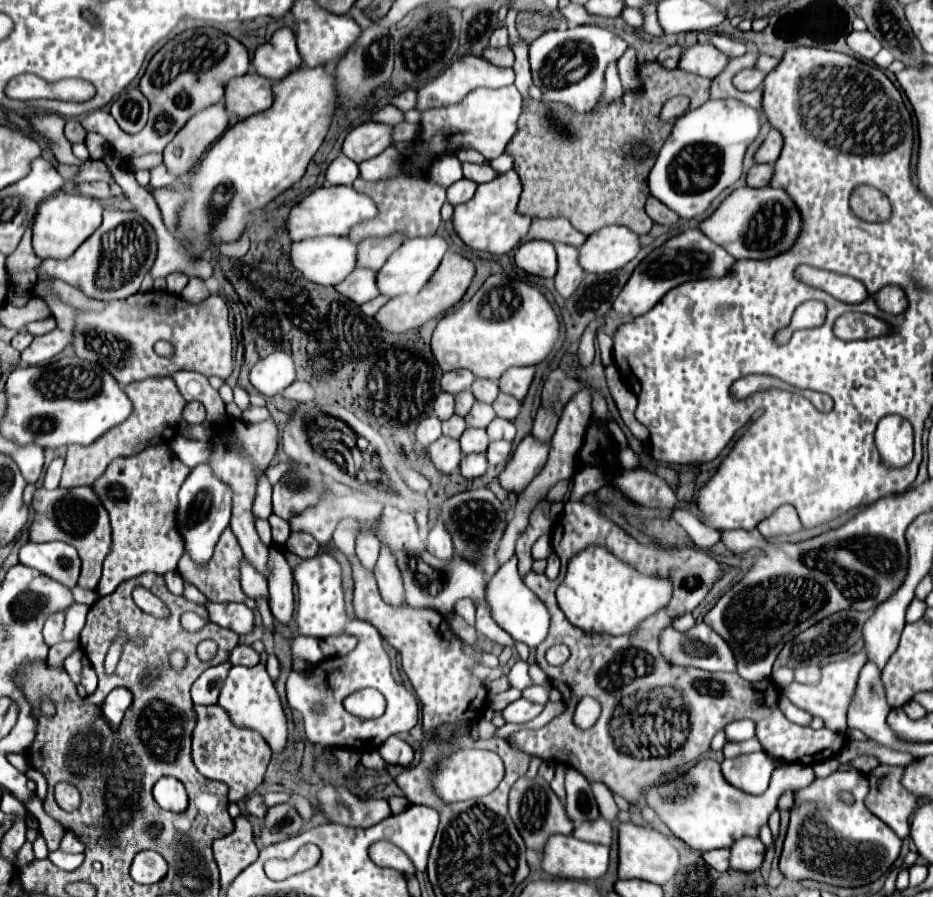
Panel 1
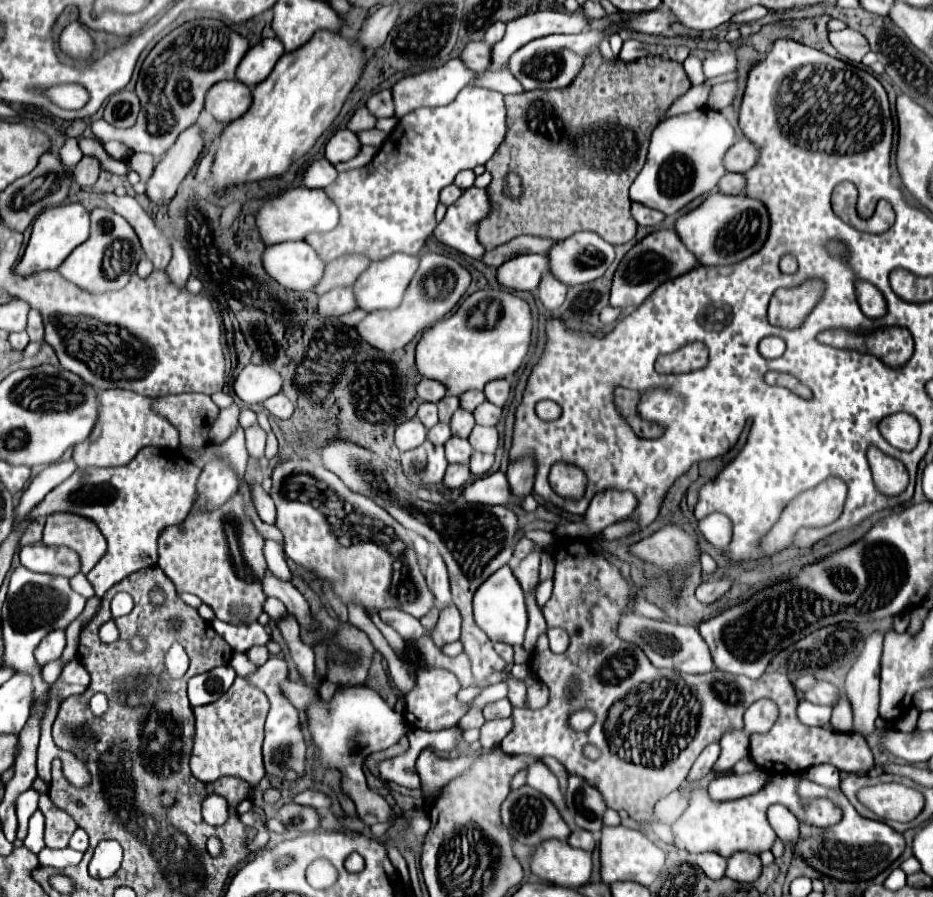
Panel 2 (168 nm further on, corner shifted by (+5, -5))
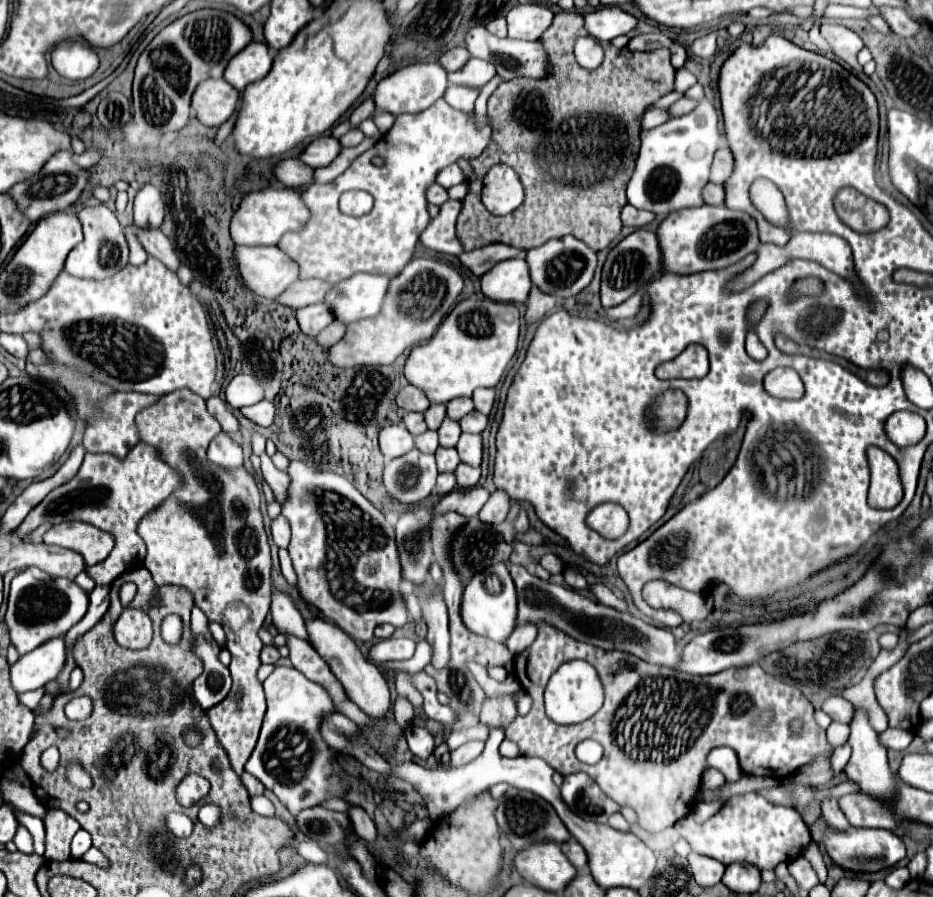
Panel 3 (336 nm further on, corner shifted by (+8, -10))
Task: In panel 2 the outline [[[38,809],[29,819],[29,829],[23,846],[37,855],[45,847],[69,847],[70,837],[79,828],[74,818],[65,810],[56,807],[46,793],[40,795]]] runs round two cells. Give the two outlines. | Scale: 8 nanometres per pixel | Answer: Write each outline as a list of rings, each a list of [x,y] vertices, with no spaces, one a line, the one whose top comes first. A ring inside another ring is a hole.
[[[46,793],[40,795],[38,809],[45,818],[45,847],[63,849],[69,847],[69,840],[79,828],[74,818],[65,810],[56,807]]]
[[[36,811],[29,819],[29,829],[23,846],[37,854],[45,848],[45,818],[41,811]]]

